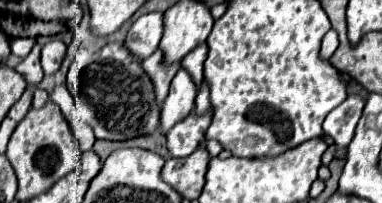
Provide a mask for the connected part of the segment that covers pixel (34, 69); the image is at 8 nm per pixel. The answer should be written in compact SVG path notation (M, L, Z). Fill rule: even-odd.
M36 42L32 52L22 60L20 66L16 66L16 70L26 76L28 84L38 84L42 80L42 76L44 76L42 66L40 66L40 50L42 50L42 44Z

